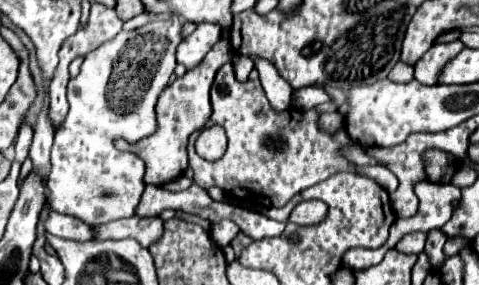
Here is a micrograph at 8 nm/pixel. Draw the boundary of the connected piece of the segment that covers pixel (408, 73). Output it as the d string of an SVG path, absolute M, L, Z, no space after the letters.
M398 62L392 72L390 72L390 80L392 82L410 82L414 78L414 68L404 64L404 62Z

